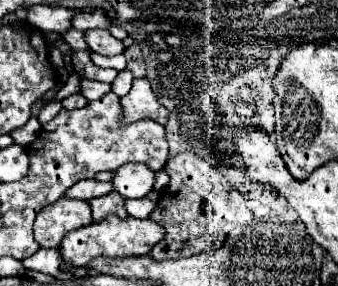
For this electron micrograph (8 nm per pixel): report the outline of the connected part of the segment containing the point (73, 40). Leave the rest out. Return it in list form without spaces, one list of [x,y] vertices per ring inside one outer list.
[[[71,28],[69,32],[65,32],[65,34],[63,34],[63,40],[65,40],[71,48],[77,48],[77,50],[85,50],[85,48],[87,48],[87,42],[85,42],[85,32],[83,32],[83,30]]]

